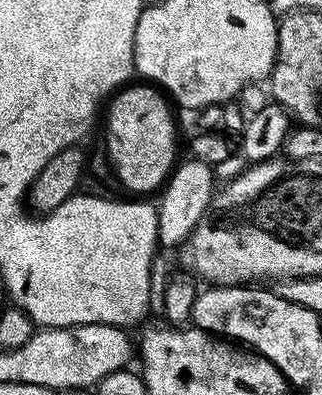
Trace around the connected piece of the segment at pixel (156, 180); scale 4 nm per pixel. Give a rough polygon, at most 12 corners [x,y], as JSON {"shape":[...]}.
{"shape":[[153,85],[109,99],[115,176],[150,196],[176,166],[171,103]]}

